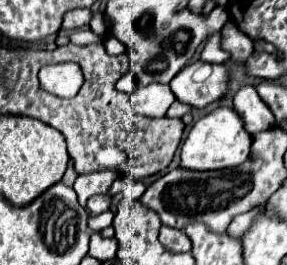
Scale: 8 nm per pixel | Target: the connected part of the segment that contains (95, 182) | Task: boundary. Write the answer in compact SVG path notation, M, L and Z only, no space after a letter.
M111 169L105 171L93 171L87 175L79 175L75 180L75 193L79 197L79 203L85 205L85 201L89 197L97 194L107 193L113 181L117 179L119 174Z

